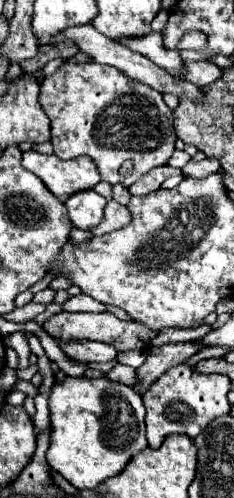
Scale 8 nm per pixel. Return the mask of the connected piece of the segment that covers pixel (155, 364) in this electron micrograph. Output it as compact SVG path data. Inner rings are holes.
M175 342L175 344L163 344L163 346L153 346L149 350L149 356L145 364L137 370L139 384L135 386L137 392L145 392L163 372L169 368L187 362L193 354L197 354L201 348L205 348L203 342Z

